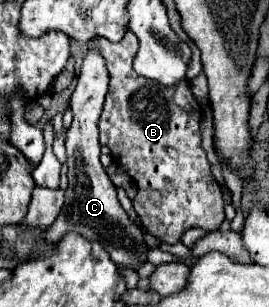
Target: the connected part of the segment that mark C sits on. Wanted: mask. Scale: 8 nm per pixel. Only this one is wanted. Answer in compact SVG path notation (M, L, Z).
M88 48L76 90L70 98L70 108L74 112L74 122L66 132L66 176L68 176L68 190L66 190L66 204L58 216L58 220L46 230L46 240L58 242L60 236L70 232L80 234L88 240L102 244L102 248L110 254L112 262L136 268L140 262L146 262L146 246L142 232L130 222L128 214L120 206L116 198L116 186L110 182L104 166L100 164L100 142L98 142L98 118L102 112L104 96L108 92L108 72L106 62L98 48Z

